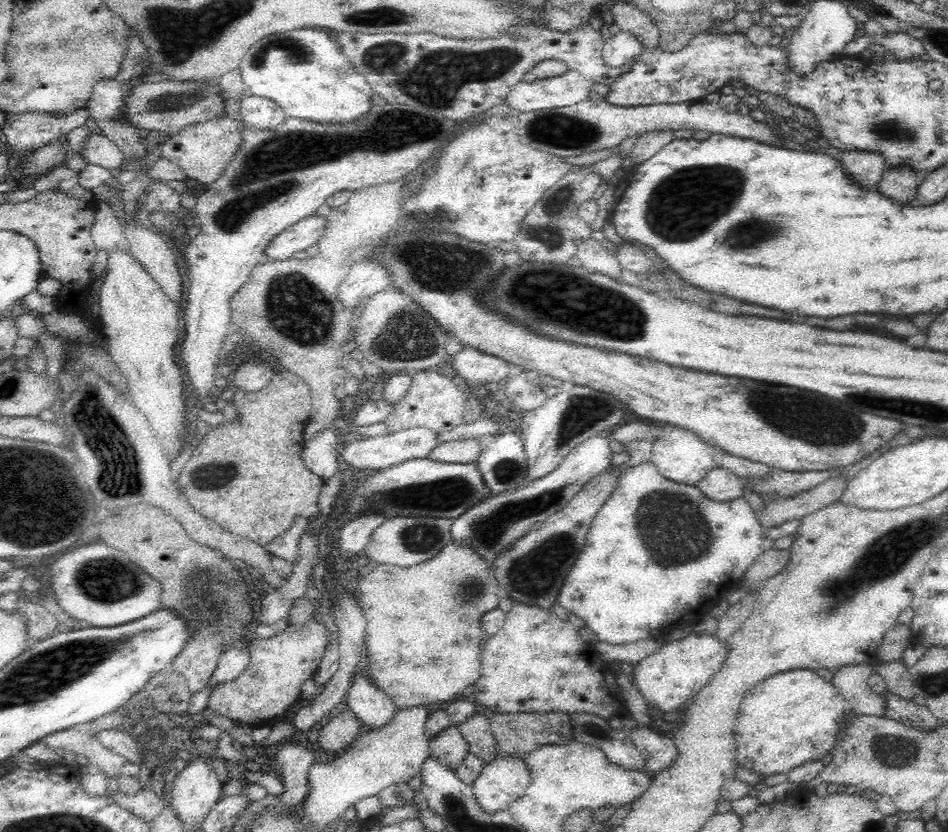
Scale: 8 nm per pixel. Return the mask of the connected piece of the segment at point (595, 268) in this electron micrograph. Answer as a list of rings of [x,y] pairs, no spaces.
[[[590,237],[578,244],[577,256],[588,272],[599,272],[620,281],[620,263],[600,241]]]

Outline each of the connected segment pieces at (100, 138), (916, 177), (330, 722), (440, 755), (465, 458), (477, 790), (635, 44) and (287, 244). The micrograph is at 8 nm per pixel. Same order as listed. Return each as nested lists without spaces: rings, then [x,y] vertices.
[[[94,131],[86,134],[82,142],[82,150],[76,152],[88,164],[103,166],[104,168],[118,168],[124,162],[123,150],[114,144],[107,136]]]
[[[900,164],[900,166],[888,167],[876,187],[884,196],[892,198],[894,202],[908,204],[910,200],[914,200],[921,179],[922,174],[909,164]]]
[[[340,708],[319,726],[318,742],[324,750],[348,748],[361,727],[361,720],[350,709]]]
[[[451,724],[429,739],[429,749],[438,762],[455,769],[468,754],[469,746],[457,725]]]
[[[475,438],[466,440],[453,440],[444,444],[435,446],[428,452],[428,459],[440,461],[440,463],[476,463],[482,447]]]
[[[500,757],[486,763],[471,784],[475,803],[486,814],[507,811],[524,796],[530,773],[522,757]]]
[[[626,30],[611,36],[604,44],[603,60],[606,65],[614,68],[627,68],[635,58],[644,52],[646,45]]]
[[[307,216],[274,236],[264,250],[264,255],[270,261],[286,260],[295,252],[306,251],[308,246],[317,244],[325,228],[325,217]]]

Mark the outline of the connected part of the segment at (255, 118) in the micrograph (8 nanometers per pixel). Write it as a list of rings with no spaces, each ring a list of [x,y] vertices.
[[[248,94],[239,105],[241,120],[248,126],[262,130],[276,130],[286,116],[278,103]]]

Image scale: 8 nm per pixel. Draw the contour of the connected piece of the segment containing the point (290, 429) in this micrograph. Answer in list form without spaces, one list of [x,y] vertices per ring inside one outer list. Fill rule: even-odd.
[[[277,373],[266,388],[257,393],[238,389],[233,404],[239,421],[225,420],[219,427],[210,427],[193,450],[190,459],[180,470],[175,484],[179,492],[194,507],[197,515],[218,524],[225,532],[266,546],[285,532],[295,516],[316,519],[320,516],[318,495],[322,479],[306,469],[302,462],[304,427],[312,416],[310,387],[292,373]]]

